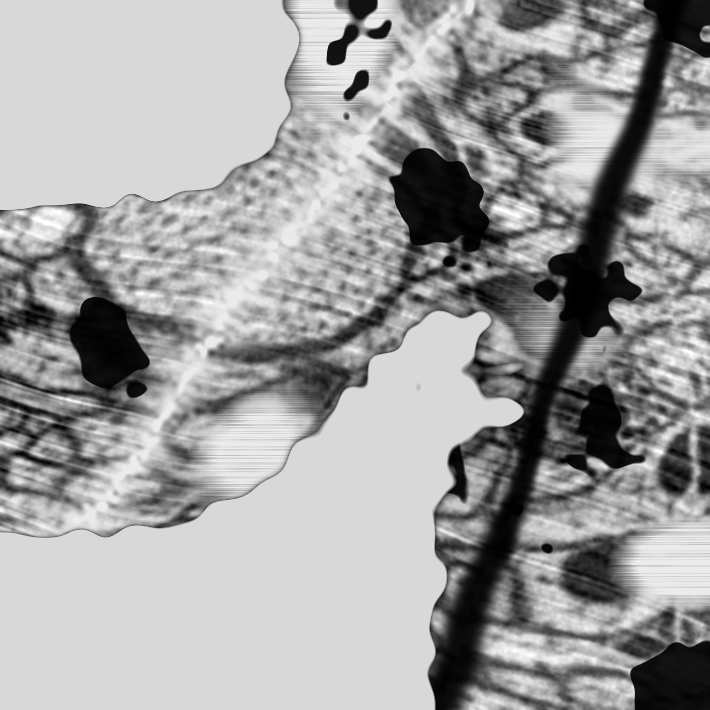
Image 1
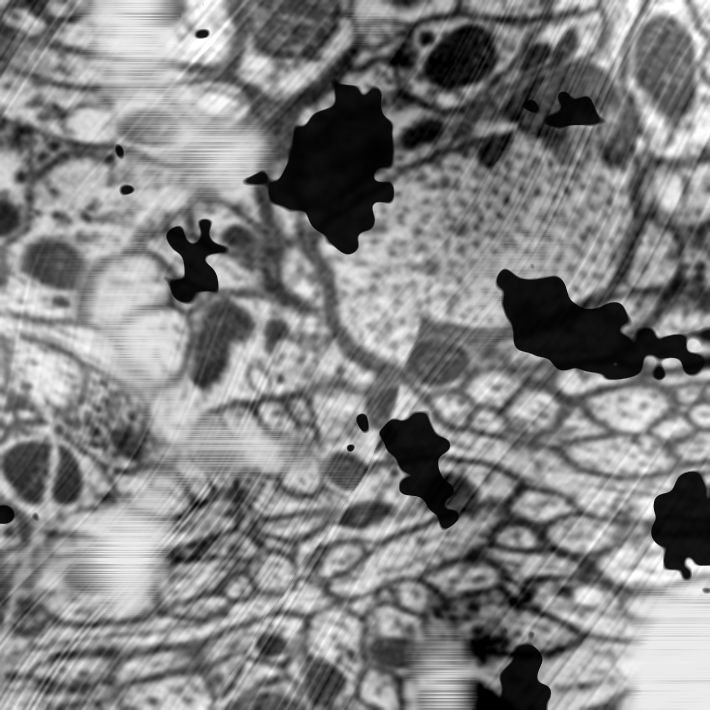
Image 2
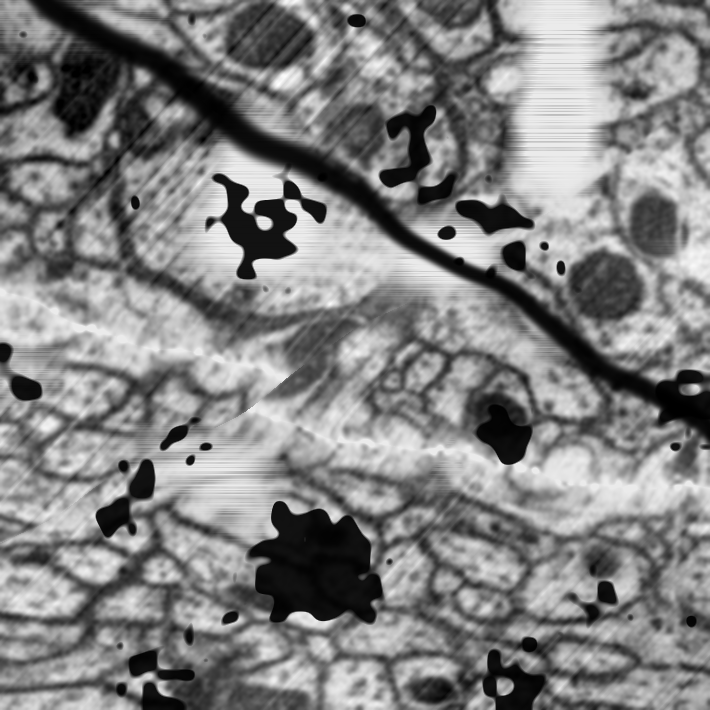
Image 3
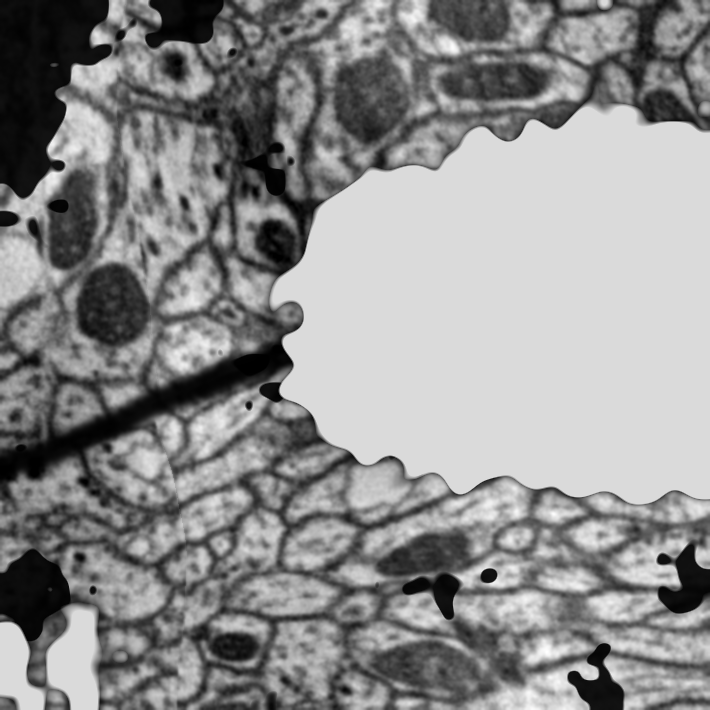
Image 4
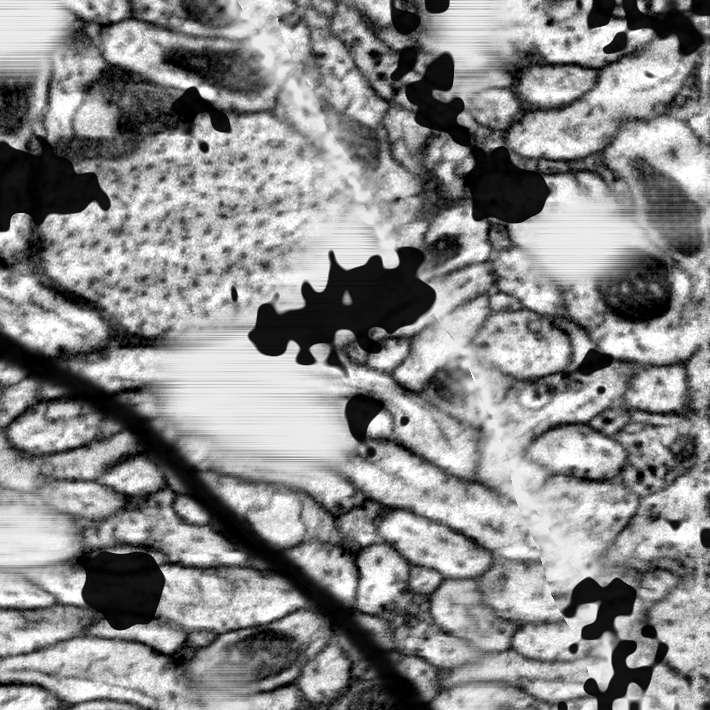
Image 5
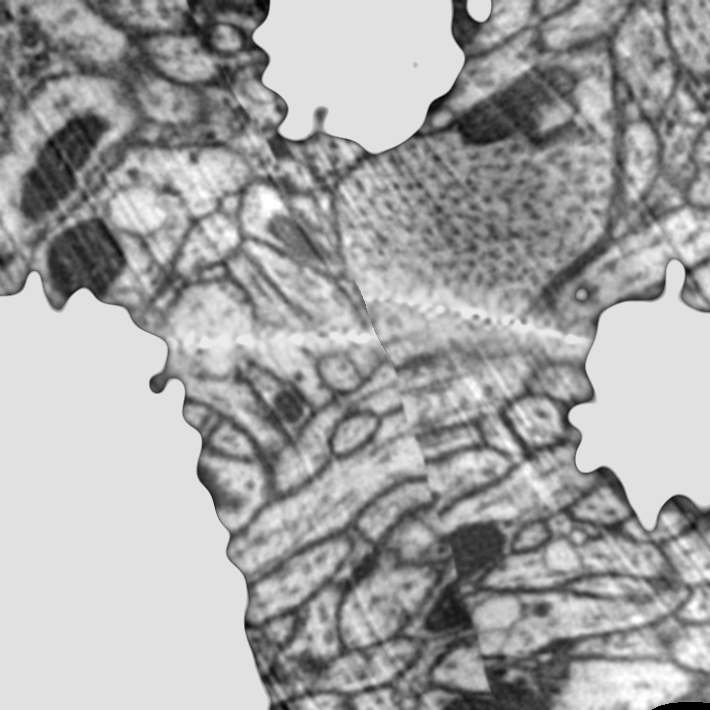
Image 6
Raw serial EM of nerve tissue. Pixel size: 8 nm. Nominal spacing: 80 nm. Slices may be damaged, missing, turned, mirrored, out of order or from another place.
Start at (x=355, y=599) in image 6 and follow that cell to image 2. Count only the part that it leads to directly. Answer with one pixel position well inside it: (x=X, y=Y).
(x=341, y=557)

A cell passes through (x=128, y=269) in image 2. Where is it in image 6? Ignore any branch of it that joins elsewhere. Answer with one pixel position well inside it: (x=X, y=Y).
(x=211, y=243)

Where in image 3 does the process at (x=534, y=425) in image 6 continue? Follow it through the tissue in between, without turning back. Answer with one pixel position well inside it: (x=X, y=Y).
(x=216, y=415)

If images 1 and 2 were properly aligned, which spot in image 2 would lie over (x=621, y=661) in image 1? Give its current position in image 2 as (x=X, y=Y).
(x=53, y=645)

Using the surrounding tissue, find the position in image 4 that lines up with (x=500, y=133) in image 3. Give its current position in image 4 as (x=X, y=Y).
(x=226, y=107)

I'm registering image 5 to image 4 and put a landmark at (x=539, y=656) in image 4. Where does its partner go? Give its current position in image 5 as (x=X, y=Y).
(x=171, y=640)

